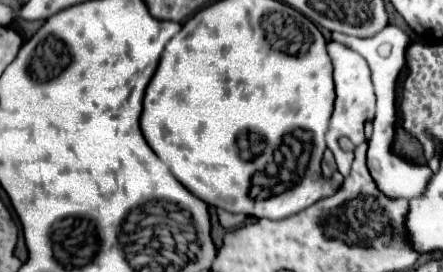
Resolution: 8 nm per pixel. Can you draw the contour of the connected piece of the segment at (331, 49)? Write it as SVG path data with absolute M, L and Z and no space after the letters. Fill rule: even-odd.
M330 41L326 45L326 49L328 49L328 55L330 55L332 65L334 65L334 85L336 85L336 103L334 103L334 111L332 111L332 117L330 117L326 141L328 141L328 149L334 153L338 171L346 177L350 173L354 153L344 151L338 141L342 137L346 137L346 139L352 141L354 147L358 147L360 143L370 139L372 119L374 119L374 111L376 111L376 97L374 97L374 87L372 87L372 81L370 81L368 63L356 51L350 51L336 41Z

